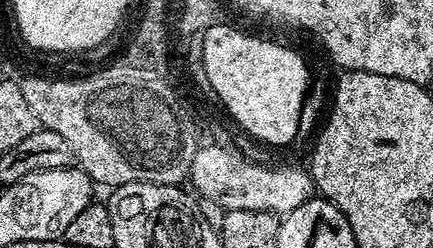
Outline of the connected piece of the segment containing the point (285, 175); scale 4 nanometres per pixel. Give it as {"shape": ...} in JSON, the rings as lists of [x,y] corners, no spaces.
{"shape":[[[209,143],[195,155],[190,181],[202,194],[214,199],[225,210],[266,210],[283,215],[296,210],[315,196],[315,181],[305,168],[258,165],[247,161],[236,148],[216,144]]]}

